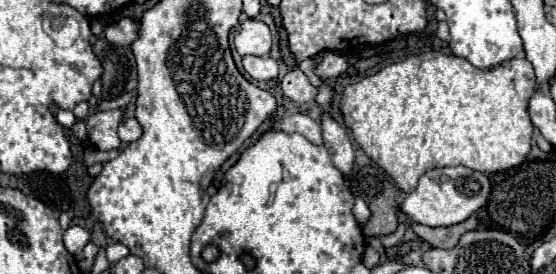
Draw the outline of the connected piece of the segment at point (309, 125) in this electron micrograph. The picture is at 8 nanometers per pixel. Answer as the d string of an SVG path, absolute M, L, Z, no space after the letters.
M296 113L296 115L290 115L290 117L284 117L280 121L274 123L272 129L280 129L280 131L286 131L286 133L300 133L304 135L308 141L312 141L314 145L322 145L322 127L318 121L314 121L312 117L308 115L302 115L302 113Z

